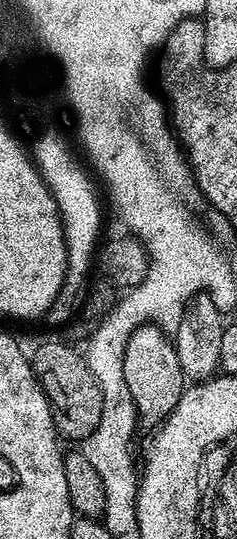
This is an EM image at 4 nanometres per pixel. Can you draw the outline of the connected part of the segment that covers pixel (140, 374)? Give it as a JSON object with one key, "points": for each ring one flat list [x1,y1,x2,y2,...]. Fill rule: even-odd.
{"points":[[140,325,129,337,125,354,121,360,123,379,137,404,137,416,152,427,160,426,171,415,175,403,186,391,187,378,179,365,179,355,170,334,160,325]]}

